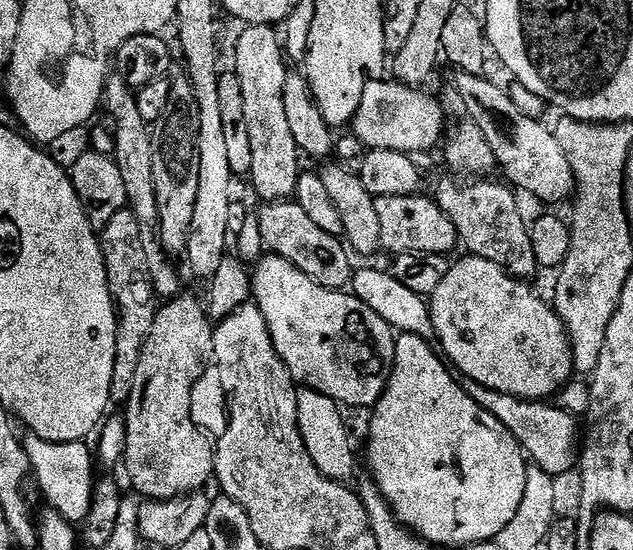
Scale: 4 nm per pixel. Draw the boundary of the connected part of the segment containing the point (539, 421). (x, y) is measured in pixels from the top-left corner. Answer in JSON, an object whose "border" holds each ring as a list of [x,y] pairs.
{"border":[[[460,376],[458,383],[477,405],[491,413],[516,437],[530,460],[548,475],[560,477],[576,470],[580,462],[581,433],[574,417],[544,400],[519,399],[498,390],[479,385],[473,378]]]}

